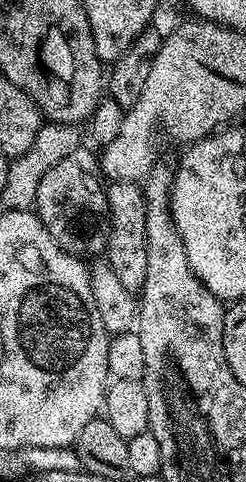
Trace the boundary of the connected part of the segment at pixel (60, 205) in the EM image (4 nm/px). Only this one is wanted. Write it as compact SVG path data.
M83 148L74 149L66 156L62 156L62 160L58 160L58 164L54 164L54 168L50 168L50 172L46 172L46 176L42 176L42 180L38 184L38 192L36 193L36 201L34 203L34 213L36 217L39 218L41 224L46 228L46 232L50 232L50 236L65 252L67 252L67 254L74 254L77 256L85 256L84 254L96 254L92 256L103 255L108 244L108 219L105 217L106 182L102 177L99 157L97 157L95 153L92 155L90 151L83 150Z

